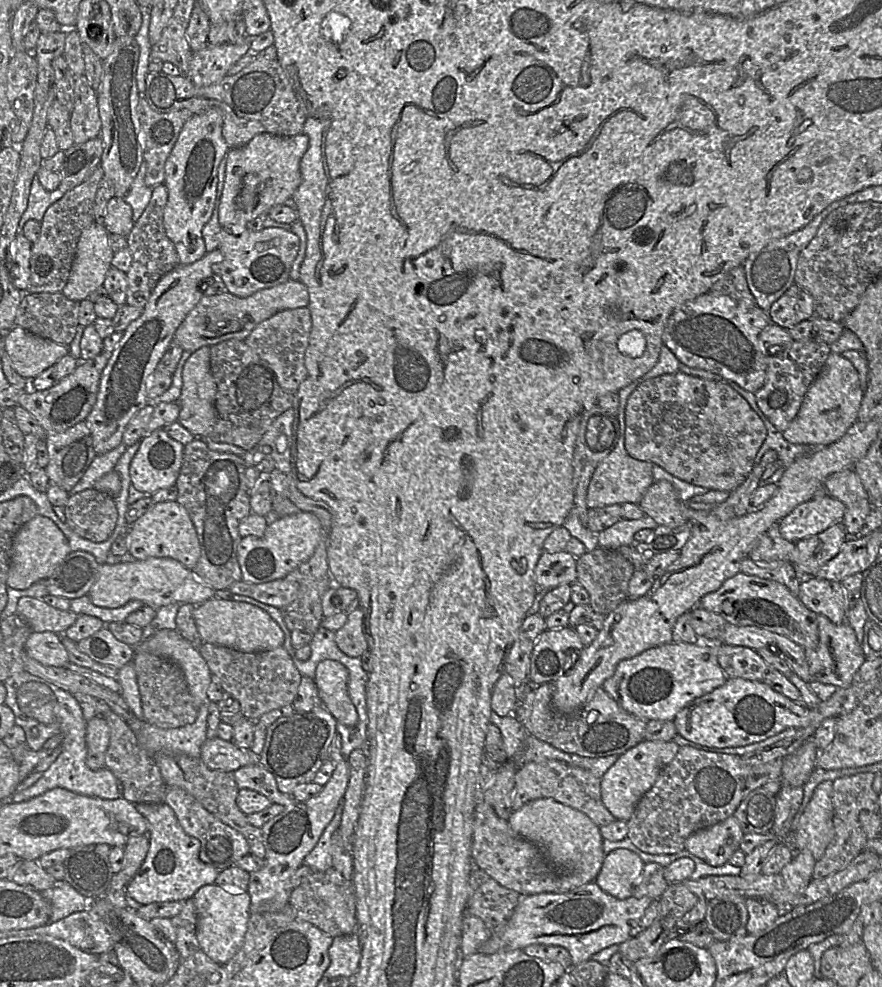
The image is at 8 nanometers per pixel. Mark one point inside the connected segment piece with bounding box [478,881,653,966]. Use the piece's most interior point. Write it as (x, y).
(585, 920)

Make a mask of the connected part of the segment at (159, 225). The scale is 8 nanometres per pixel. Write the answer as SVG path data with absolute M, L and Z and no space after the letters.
M161 184L152 188L151 199L140 218L134 223L127 238L127 248L132 255L132 263L127 272L128 290L126 304L144 308L158 281L167 273L180 265L177 251L166 235L163 215L168 199L167 188Z

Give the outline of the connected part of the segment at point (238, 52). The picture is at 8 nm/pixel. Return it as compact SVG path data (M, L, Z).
M246 37L236 44L207 44L205 48L192 52L187 76L199 87L219 82L234 63L250 52L250 39Z

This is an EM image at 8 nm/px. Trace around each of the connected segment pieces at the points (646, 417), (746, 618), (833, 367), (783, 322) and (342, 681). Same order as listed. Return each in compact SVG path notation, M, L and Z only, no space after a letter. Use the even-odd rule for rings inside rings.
M681 371L640 384L628 398L625 425L625 449L631 457L650 461L690 484L728 493L746 480L767 436L761 418L732 386L725 381L707 380Z
M739 572L716 591L703 596L696 607L716 613L738 627L757 627L785 636L804 650L813 650L818 644L818 615L804 606L786 586L775 581Z
M830 353L822 370L806 392L800 409L786 430L782 432L786 441L819 448L839 440L846 431L858 420L858 412L863 398L863 388L859 374L853 364L843 355Z
M792 285L767 311L771 323L789 329L815 316L813 297L797 285Z
M321 661L315 671L313 681L317 687L321 705L337 720L349 727L358 723L358 713L348 692L348 670L340 662Z

